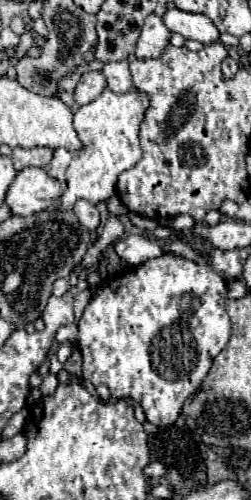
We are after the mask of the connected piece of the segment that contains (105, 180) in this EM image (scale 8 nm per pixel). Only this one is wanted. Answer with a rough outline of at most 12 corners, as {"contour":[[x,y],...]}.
{"contour":[[106,87],[74,113],[80,151],[48,169],[68,183],[60,203],[96,205],[142,159],[148,95]]}

